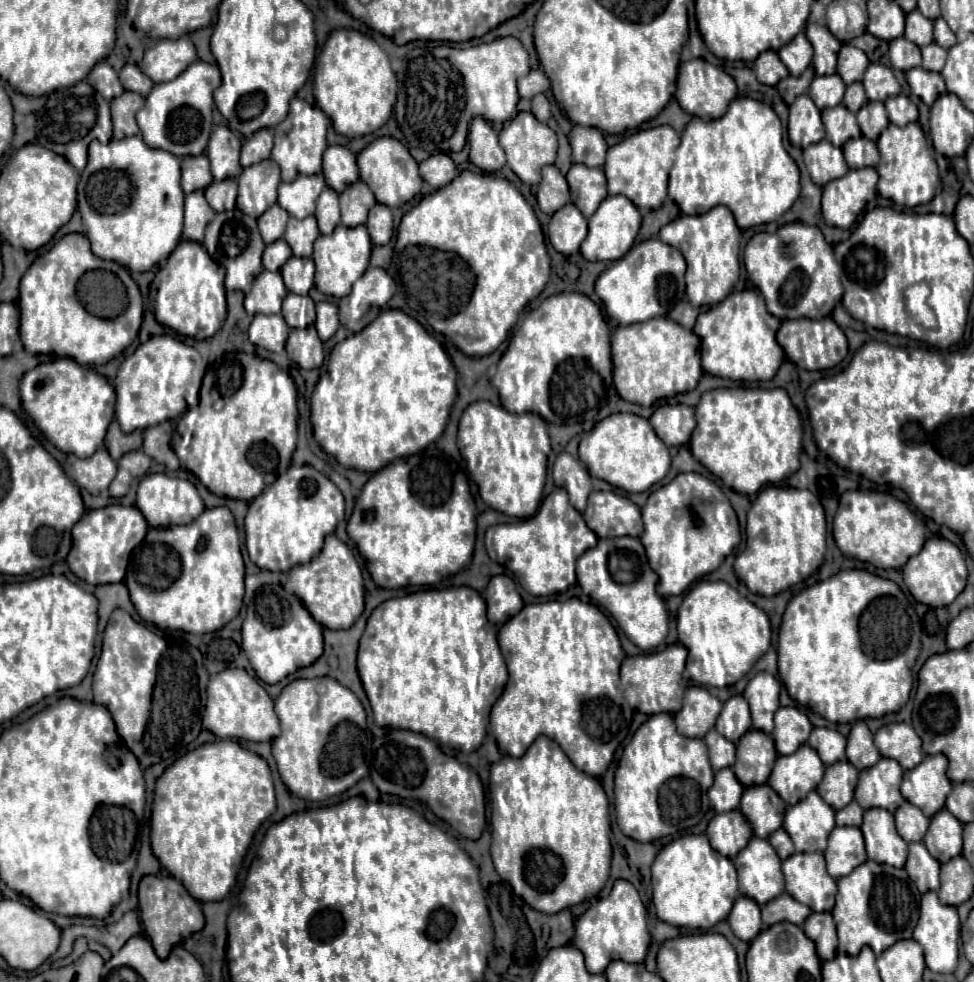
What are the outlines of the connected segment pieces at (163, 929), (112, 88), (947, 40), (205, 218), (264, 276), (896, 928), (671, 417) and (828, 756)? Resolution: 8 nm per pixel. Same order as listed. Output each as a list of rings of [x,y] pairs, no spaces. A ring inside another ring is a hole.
[[[145,876],[139,884],[139,912],[145,934],[159,958],[165,958],[175,944],[199,932],[205,926],[201,904],[173,876]]]
[[[103,60],[99,64],[95,64],[95,68],[89,72],[87,76],[87,82],[105,98],[105,100],[111,100],[115,96],[119,96],[123,92],[123,86],[119,82],[119,76],[117,72]]]
[[[937,18],[935,20],[935,30],[933,30],[933,36],[935,36],[935,42],[943,48],[951,48],[955,46],[955,34],[951,32],[951,28],[947,26],[947,22],[943,18]]]
[[[191,192],[185,196],[185,226],[183,226],[183,238],[203,242],[205,226],[215,218],[215,212],[211,212],[211,206],[207,204],[203,192]]]
[[[263,270],[255,278],[251,292],[245,296],[245,310],[249,316],[277,314],[285,296],[287,296],[287,288],[279,272]]]
[[[867,860],[851,874],[839,878],[837,888],[839,892],[833,908],[833,918],[837,924],[839,954],[857,956],[861,946],[871,946],[875,954],[881,954],[897,940],[911,938],[919,920],[921,894],[903,868],[891,868]]]
[[[661,404],[649,418],[655,434],[667,446],[683,446],[695,428],[695,412],[687,404]]]
[[[813,728],[809,736],[809,746],[819,752],[825,766],[845,760],[845,738],[831,728]]]

